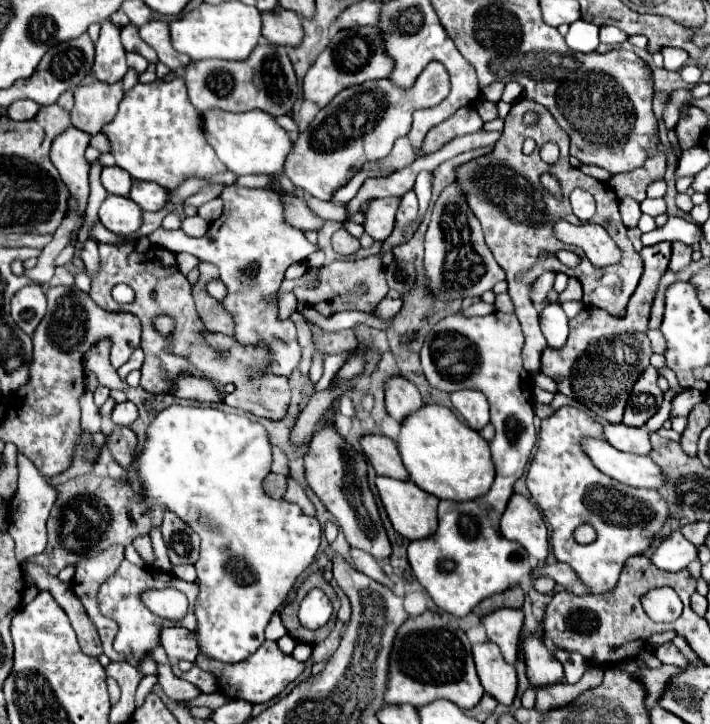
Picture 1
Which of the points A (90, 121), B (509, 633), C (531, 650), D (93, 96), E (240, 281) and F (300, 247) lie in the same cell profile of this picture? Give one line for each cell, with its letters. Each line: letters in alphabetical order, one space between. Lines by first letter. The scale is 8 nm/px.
A D
B
C
E F

